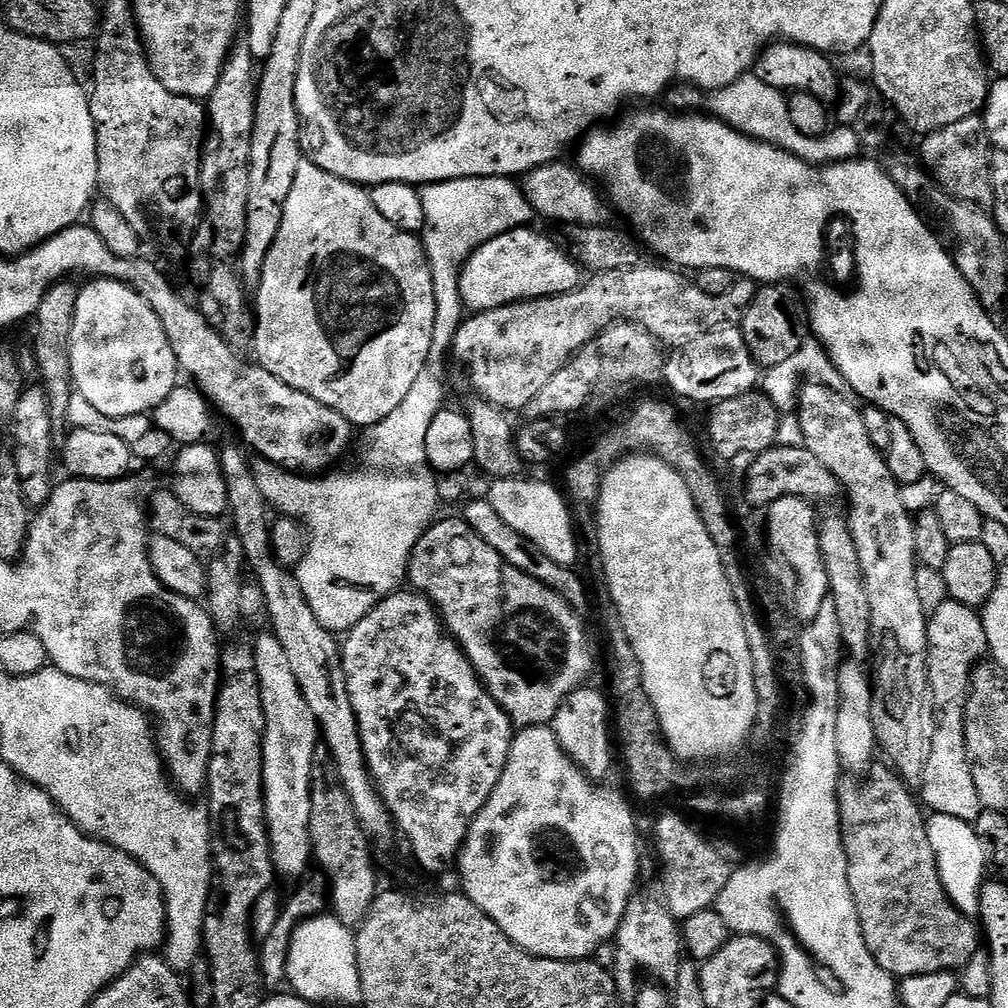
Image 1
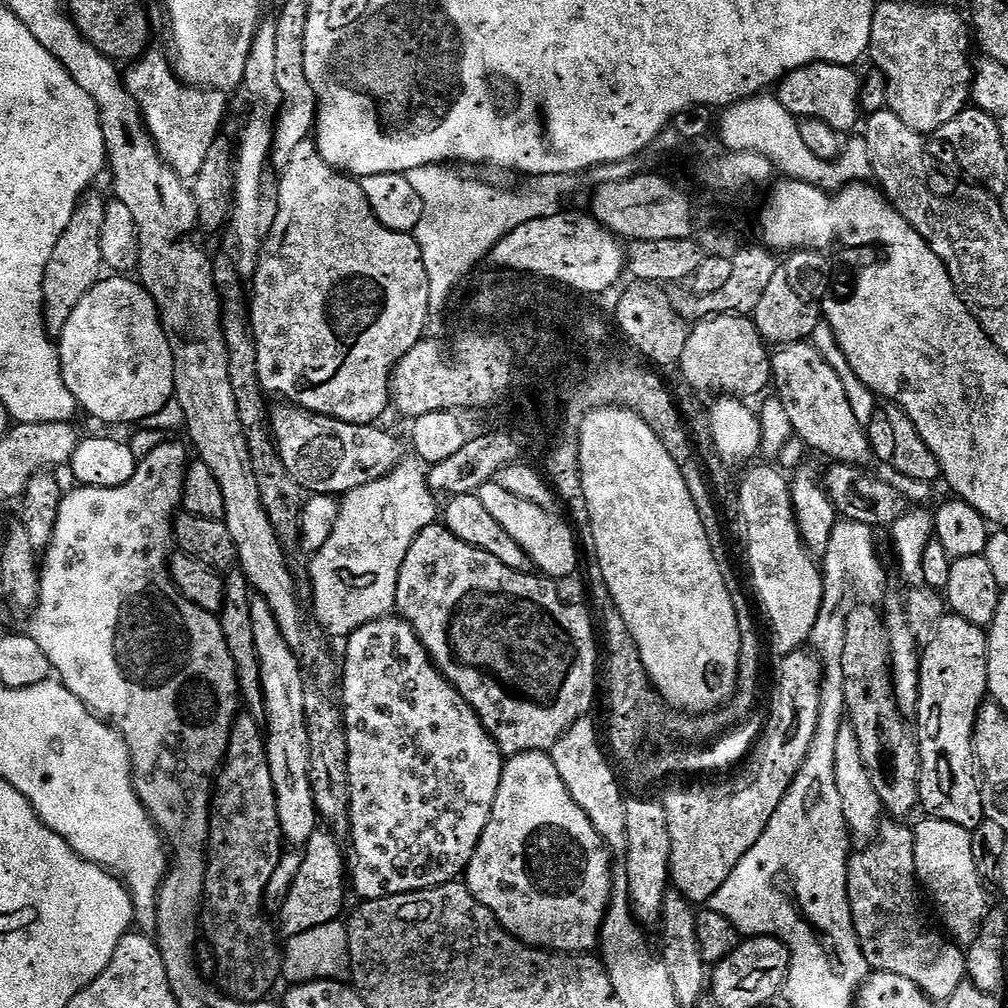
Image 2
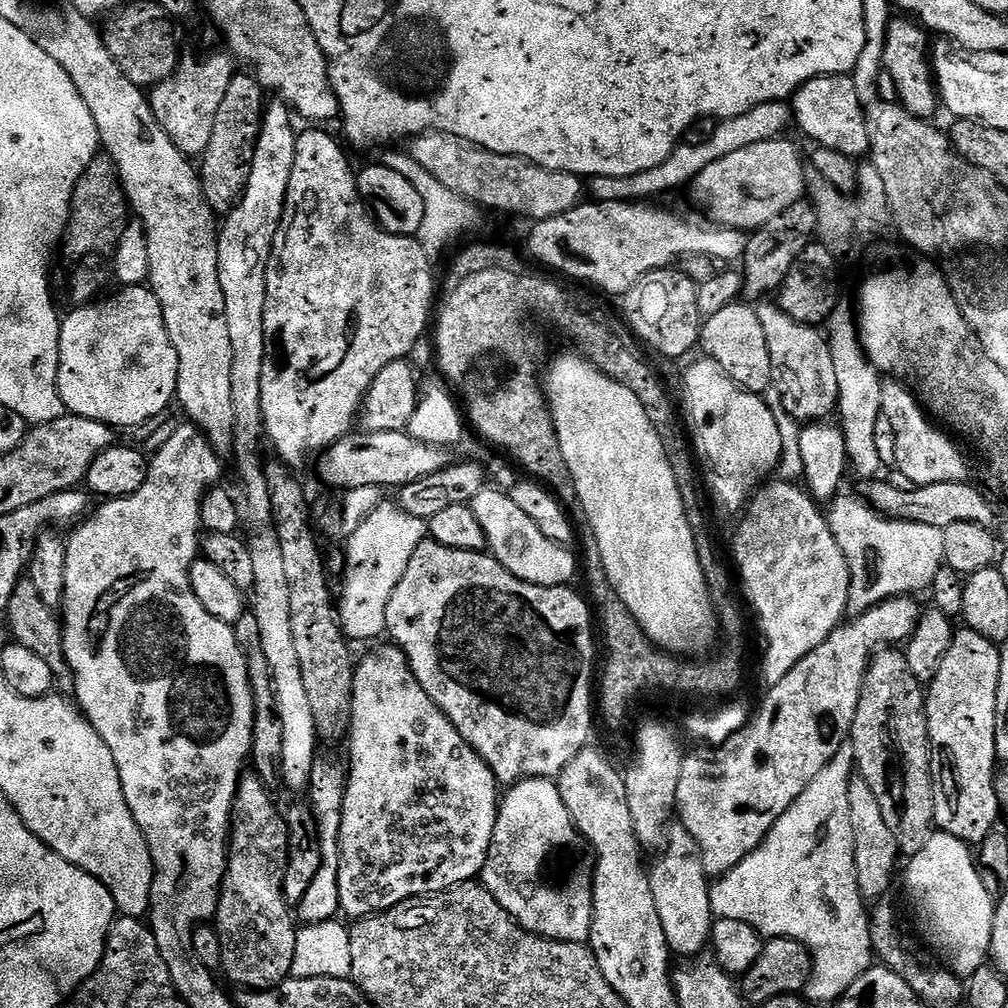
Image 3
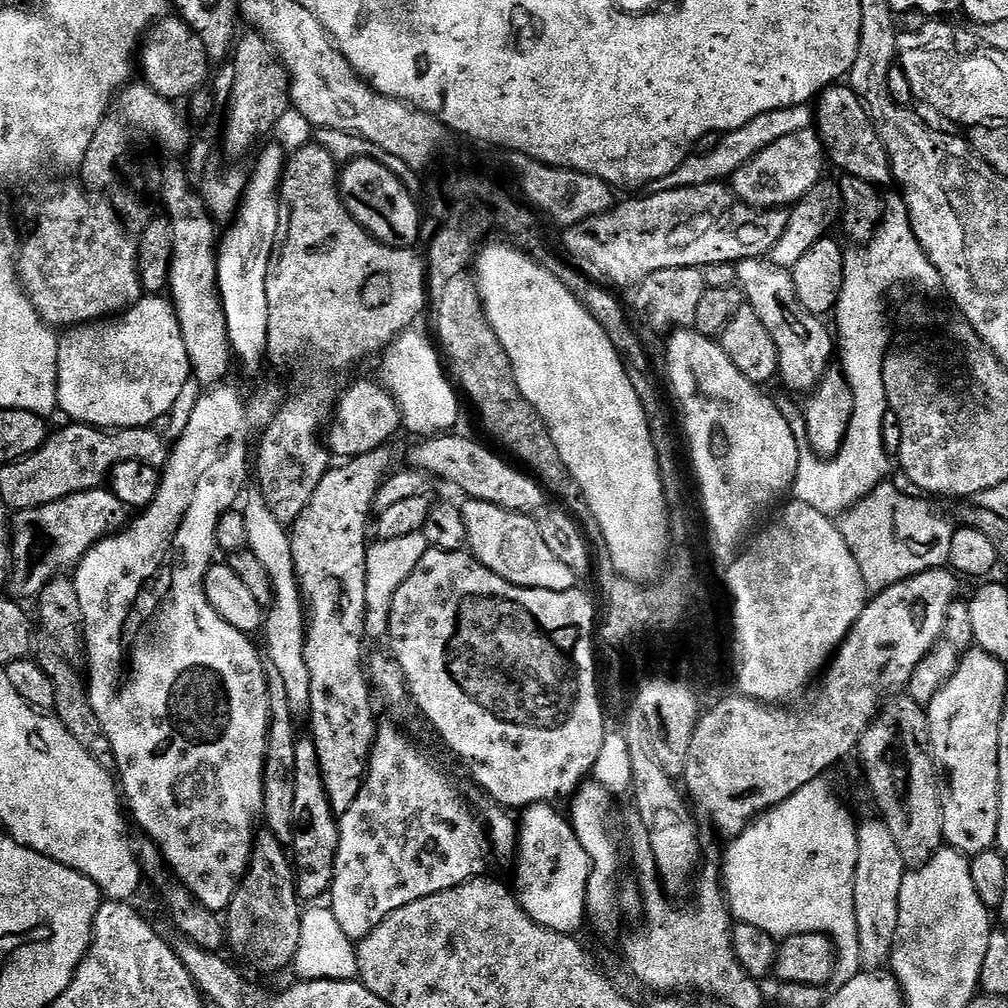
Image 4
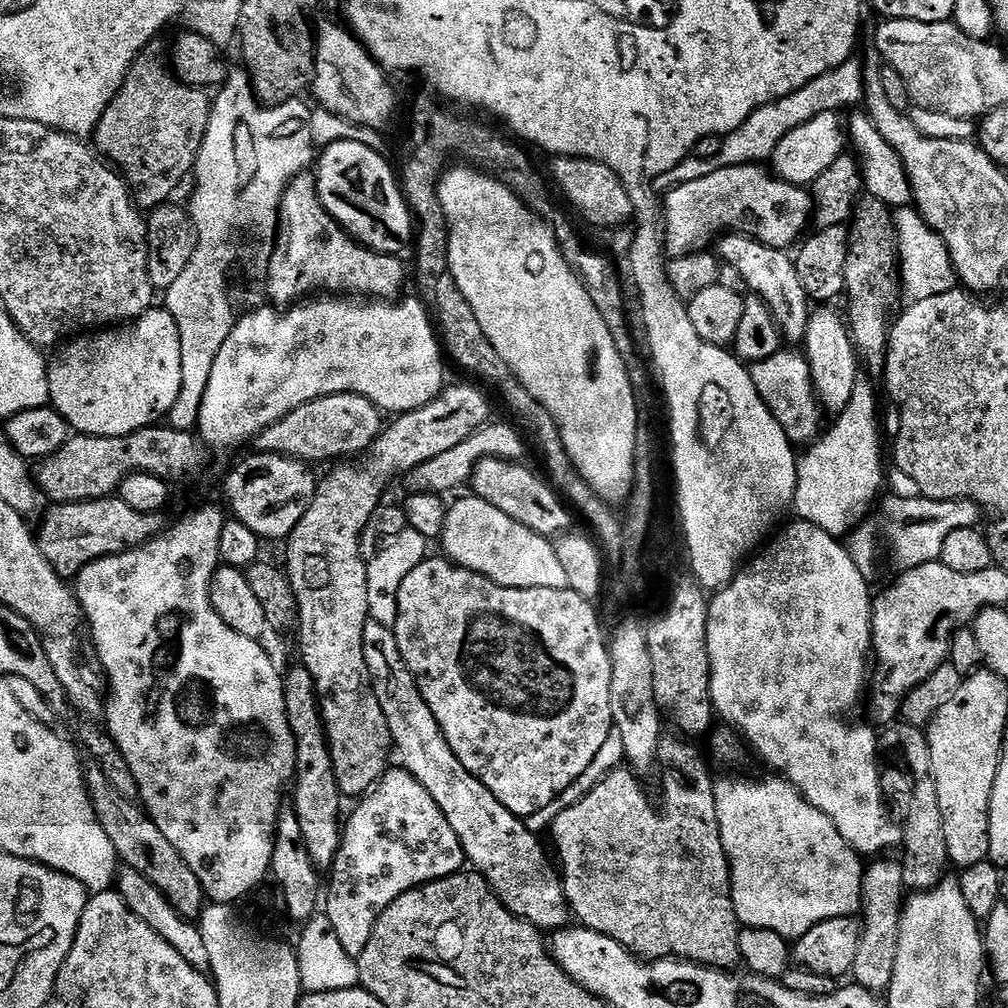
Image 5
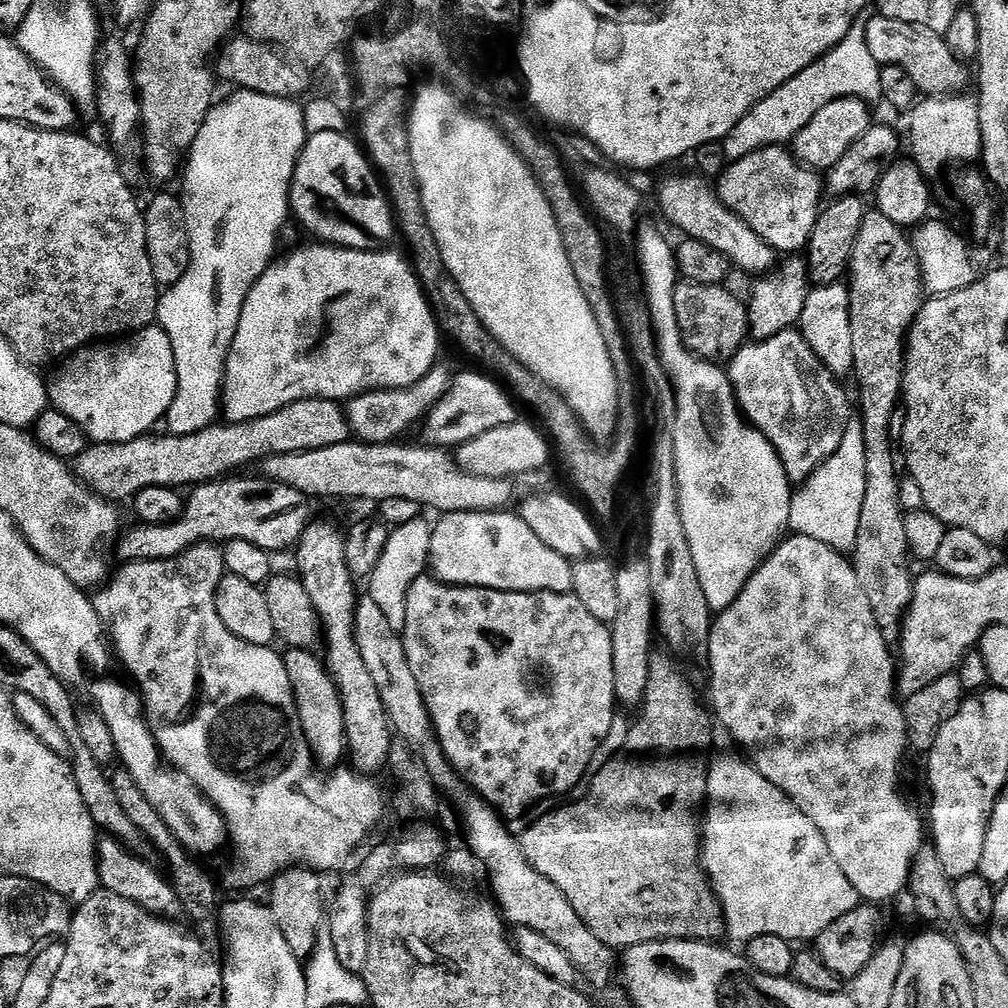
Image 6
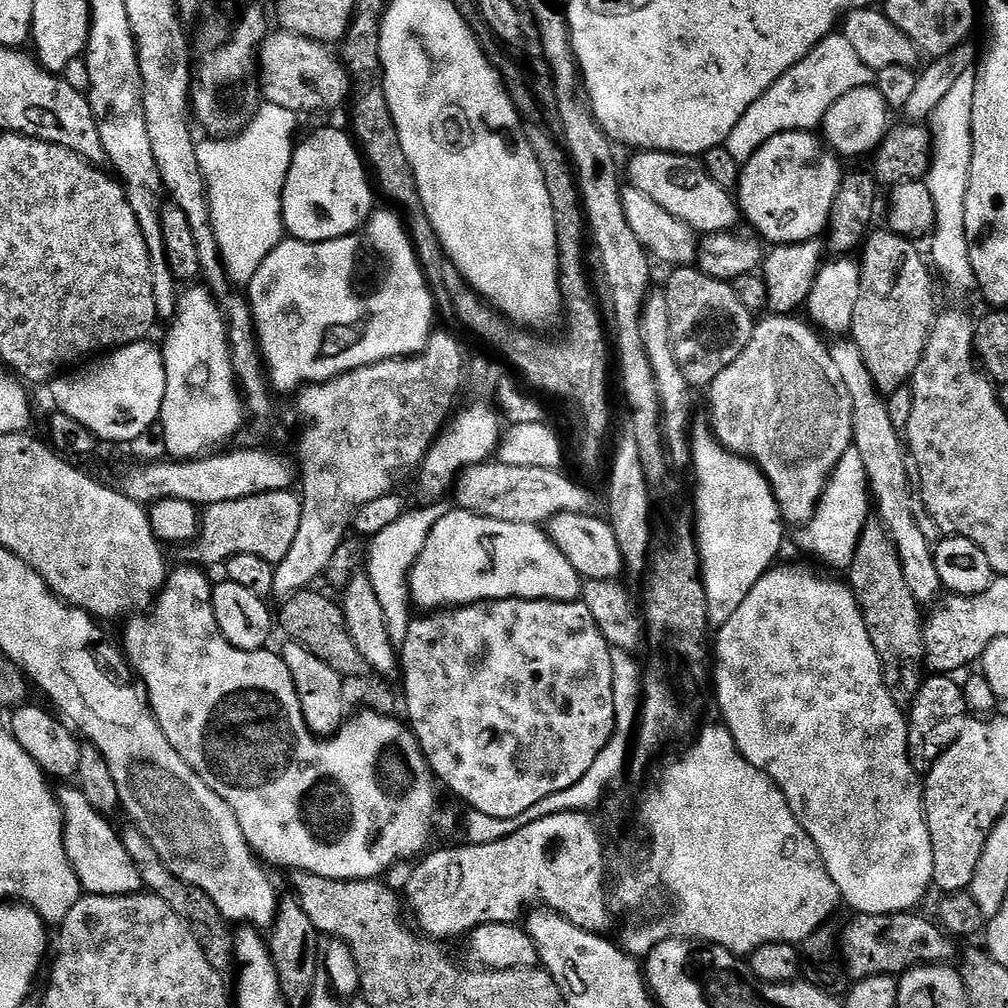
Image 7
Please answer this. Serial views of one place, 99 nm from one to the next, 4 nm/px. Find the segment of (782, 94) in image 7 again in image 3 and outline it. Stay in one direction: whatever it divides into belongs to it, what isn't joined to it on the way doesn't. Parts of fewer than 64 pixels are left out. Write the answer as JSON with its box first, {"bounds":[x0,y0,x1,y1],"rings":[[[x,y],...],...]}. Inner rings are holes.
{"bounds":[586,100,793,202],"rings":[[[783,100],[766,102],[754,106],[754,110],[746,110],[746,114],[738,114],[738,118],[721,120],[716,129],[705,140],[697,144],[681,143],[658,166],[650,170],[641,170],[638,174],[625,176],[593,176],[587,181],[586,192],[593,201],[602,202],[648,202],[662,192],[670,192],[674,188],[689,185],[696,176],[710,166],[710,162],[718,162],[718,158],[726,158],[726,154],[734,154],[734,150],[746,150],[746,146],[754,146],[754,142],[766,142],[783,137],[784,132],[793,123],[792,109]]]}

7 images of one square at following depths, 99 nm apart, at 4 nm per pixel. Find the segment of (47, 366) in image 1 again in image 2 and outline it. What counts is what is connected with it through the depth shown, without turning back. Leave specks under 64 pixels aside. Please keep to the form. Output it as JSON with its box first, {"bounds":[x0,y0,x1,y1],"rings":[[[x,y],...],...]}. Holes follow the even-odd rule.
{"bounds":[42,190,105,338],"rings":[[[96,190],[85,192],[76,203],[74,218],[70,218],[70,226],[62,230],[62,238],[58,238],[54,254],[50,254],[50,262],[46,262],[46,274],[42,278],[44,329],[53,338],[58,338],[62,330],[66,330],[66,322],[70,322],[74,306],[78,306],[78,302],[82,302],[82,298],[102,279],[105,266],[100,239],[105,218],[105,197],[100,197]]]}

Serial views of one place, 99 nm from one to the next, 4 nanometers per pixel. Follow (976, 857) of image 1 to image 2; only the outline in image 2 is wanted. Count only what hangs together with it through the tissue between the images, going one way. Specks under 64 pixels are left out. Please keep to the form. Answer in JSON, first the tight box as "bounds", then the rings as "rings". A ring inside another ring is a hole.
{"bounds":[914,818,990,946],"rings":[[[924,818],[920,825],[915,825],[914,835],[916,879],[923,891],[932,895],[936,912],[940,915],[939,923],[955,943],[961,946],[972,944],[990,911],[988,896],[984,893],[985,881],[981,880],[974,866],[972,832],[962,826],[954,826],[954,822]]]}

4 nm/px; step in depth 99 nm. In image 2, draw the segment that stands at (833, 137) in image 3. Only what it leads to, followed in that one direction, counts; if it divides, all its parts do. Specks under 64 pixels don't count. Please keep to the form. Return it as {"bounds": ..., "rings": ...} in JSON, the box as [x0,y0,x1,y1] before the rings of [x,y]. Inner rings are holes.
{"bounds":[778,64,862,134],"rings":[[[811,64],[787,73],[778,85],[778,99],[790,114],[800,120],[821,120],[841,134],[848,134],[862,120],[860,107],[861,77],[846,64]]]}

